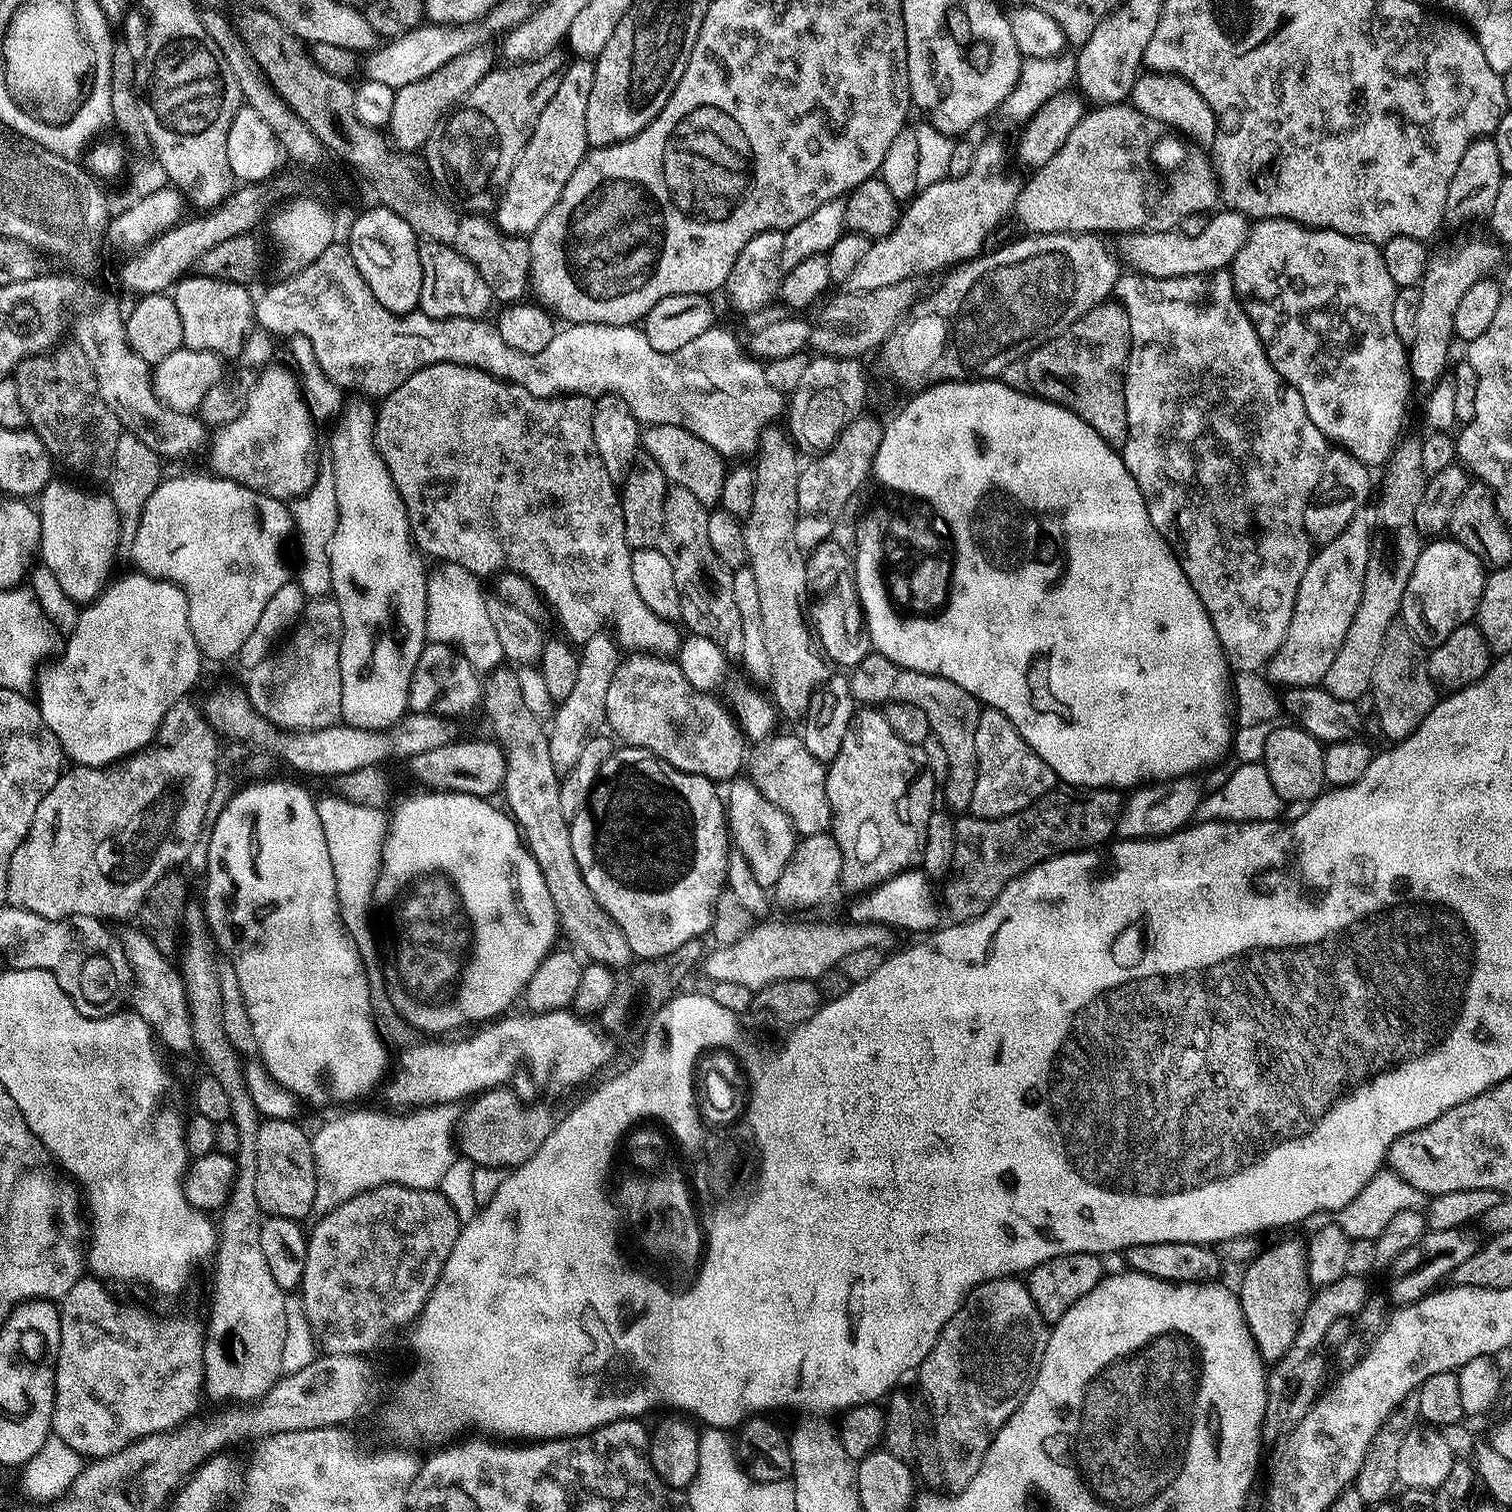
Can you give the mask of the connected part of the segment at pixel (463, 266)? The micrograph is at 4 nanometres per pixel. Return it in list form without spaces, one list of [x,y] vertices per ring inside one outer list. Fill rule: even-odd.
[[[424,242],[420,244],[422,262],[422,294],[419,311],[425,312],[435,320],[453,320],[454,318],[480,318],[485,315],[488,304],[493,303],[492,292],[482,282],[478,270],[462,258],[453,248],[445,244]]]

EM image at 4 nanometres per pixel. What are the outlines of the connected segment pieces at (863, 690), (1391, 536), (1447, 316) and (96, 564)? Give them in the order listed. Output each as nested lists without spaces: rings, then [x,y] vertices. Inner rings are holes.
[[[875,650],[869,652],[866,658],[862,658],[862,662],[858,662],[855,668],[851,669],[848,685],[857,705],[909,704],[918,706],[925,712],[926,718],[930,718],[933,737],[942,744],[947,757],[950,758],[949,778],[952,792],[946,793],[945,796],[943,793],[942,800],[949,804],[947,807],[953,813],[967,813],[972,807],[972,791],[978,778],[978,750],[974,746],[974,734],[978,730],[978,718],[982,711],[980,701],[962,690],[962,686],[946,678],[903,668]]]
[[[1400,528],[1400,532],[1380,530],[1373,535],[1372,557],[1367,566],[1366,582],[1354,622],[1350,622],[1346,642],[1342,642],[1338,658],[1334,658],[1322,681],[1322,687],[1334,698],[1360,702],[1363,696],[1369,695],[1374,668],[1382,653],[1383,638],[1392,620],[1400,615],[1402,594],[1406,594],[1406,582],[1410,582],[1410,574],[1414,574],[1414,562],[1418,562],[1421,547],[1422,537],[1417,529]]]
[[[1464,236],[1461,240],[1450,241],[1437,252],[1435,249],[1429,255],[1426,274],[1418,285],[1422,294],[1422,303],[1418,305],[1418,334],[1414,334],[1414,342],[1407,349],[1408,374],[1415,383],[1417,380],[1420,384],[1432,386],[1445,375],[1443,372],[1448,364],[1448,351],[1454,345],[1452,323],[1458,302],[1462,302],[1462,294],[1466,294],[1474,282],[1489,279],[1493,275],[1492,271],[1501,267],[1501,245],[1488,240]]]
[[[53,478],[38,496],[39,559],[44,559],[41,560],[43,567],[58,578],[62,590],[66,590],[66,594],[80,606],[95,600],[108,587],[113,575],[112,563],[116,560],[116,552],[121,551],[118,510],[114,510],[111,496],[100,492],[87,492]]]

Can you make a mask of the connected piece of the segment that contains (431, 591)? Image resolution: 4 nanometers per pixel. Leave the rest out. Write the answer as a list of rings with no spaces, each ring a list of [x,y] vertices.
[[[447,562],[428,572],[428,640],[451,644],[481,674],[491,674],[505,663],[498,633],[490,622],[488,603],[480,594],[481,581],[462,566]]]

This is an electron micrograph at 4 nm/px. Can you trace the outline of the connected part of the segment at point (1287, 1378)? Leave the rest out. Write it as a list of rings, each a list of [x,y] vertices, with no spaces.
[[[1343,1276],[1334,1283],[1321,1287],[1319,1291],[1311,1297],[1309,1308],[1305,1312],[1305,1316],[1298,1326],[1298,1332],[1294,1337],[1293,1345],[1290,1346],[1289,1352],[1280,1361],[1275,1363],[1268,1377],[1268,1401],[1266,1402],[1266,1414],[1262,1425],[1262,1432],[1265,1437],[1276,1436],[1280,1432],[1280,1423],[1284,1420],[1284,1412],[1286,1413],[1286,1405],[1290,1395],[1290,1381],[1295,1377],[1298,1366],[1302,1366],[1302,1362],[1306,1362],[1306,1358],[1311,1352],[1321,1351],[1324,1339],[1326,1338],[1326,1329],[1332,1325],[1338,1318],[1346,1318],[1347,1316],[1355,1317],[1356,1312],[1360,1312],[1364,1308],[1364,1299],[1368,1296],[1368,1288],[1365,1277],[1362,1276]]]

